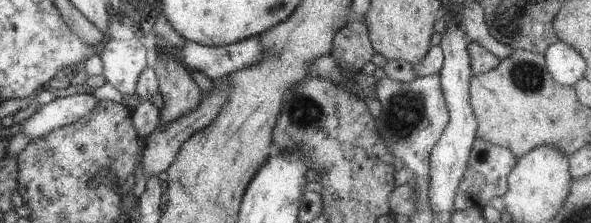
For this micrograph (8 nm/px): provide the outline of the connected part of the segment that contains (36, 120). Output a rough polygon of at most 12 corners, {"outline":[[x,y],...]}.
{"outline":[[94,94],[54,98],[20,123],[29,141],[78,121],[96,107]]}

